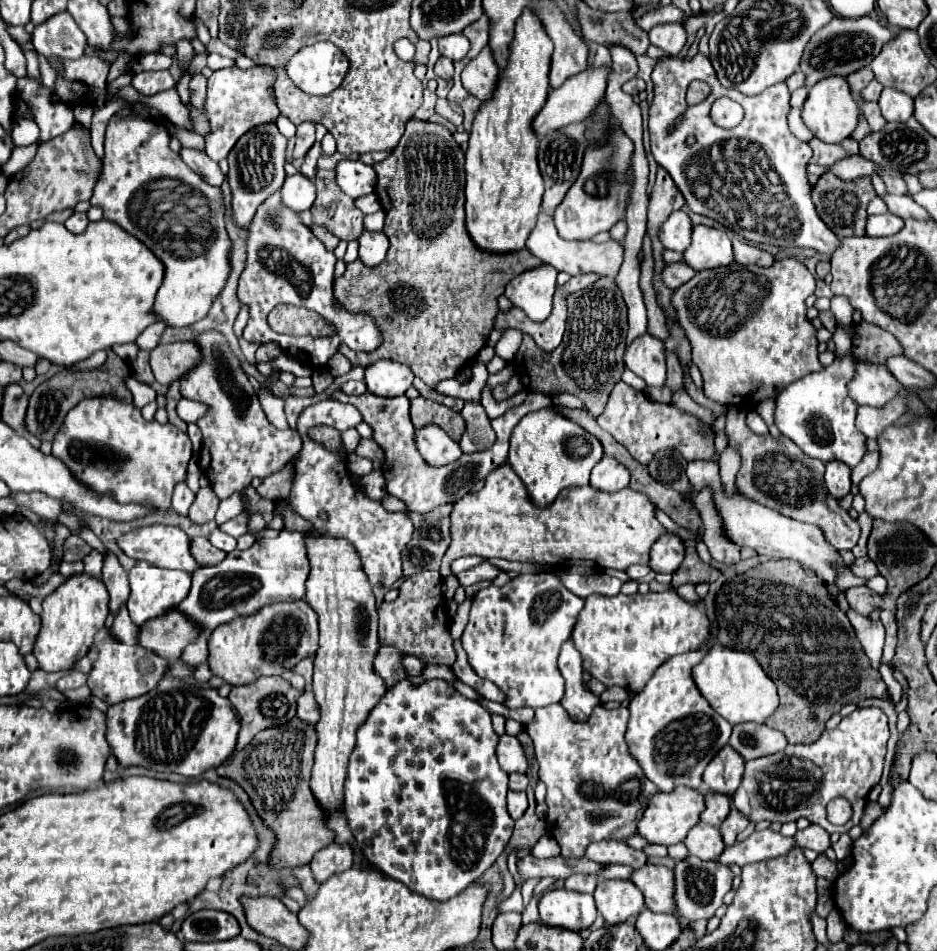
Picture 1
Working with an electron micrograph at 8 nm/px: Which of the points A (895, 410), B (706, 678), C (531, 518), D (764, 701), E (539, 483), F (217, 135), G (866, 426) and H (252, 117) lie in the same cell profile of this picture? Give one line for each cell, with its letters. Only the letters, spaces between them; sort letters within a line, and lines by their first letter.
A G
B D
C
E
F H

